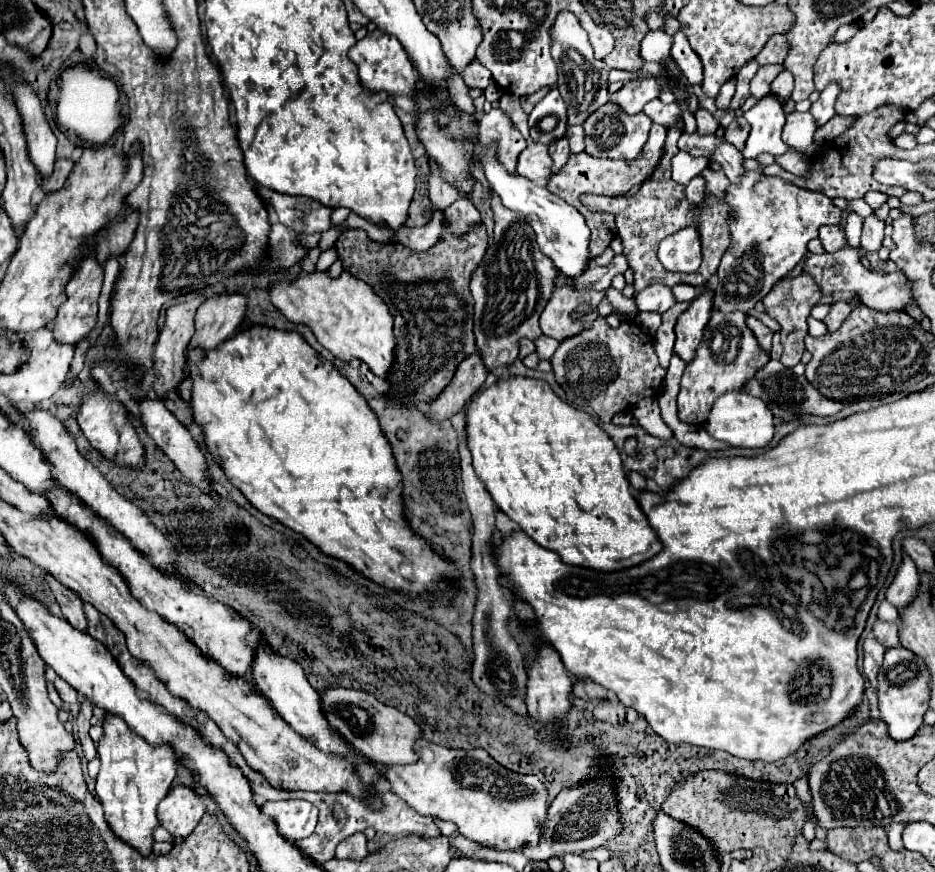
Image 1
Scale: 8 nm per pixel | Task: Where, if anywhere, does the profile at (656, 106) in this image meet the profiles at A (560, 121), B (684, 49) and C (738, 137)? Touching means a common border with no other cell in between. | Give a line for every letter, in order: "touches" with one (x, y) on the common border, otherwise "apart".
A: apart
B: apart
C: apart

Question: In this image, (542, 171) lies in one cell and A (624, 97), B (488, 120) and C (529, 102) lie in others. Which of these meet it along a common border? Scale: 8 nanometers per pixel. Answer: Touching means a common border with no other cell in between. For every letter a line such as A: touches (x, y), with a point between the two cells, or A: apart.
A: apart
B: touches (518, 156)
C: apart

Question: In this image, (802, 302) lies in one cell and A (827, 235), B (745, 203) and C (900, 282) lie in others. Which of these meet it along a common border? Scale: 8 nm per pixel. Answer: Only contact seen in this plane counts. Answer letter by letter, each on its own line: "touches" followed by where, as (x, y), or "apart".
A: apart
B: touches (770, 290)
C: touches (814, 281)

